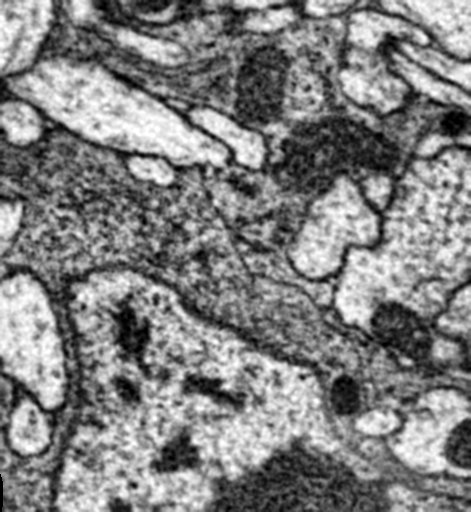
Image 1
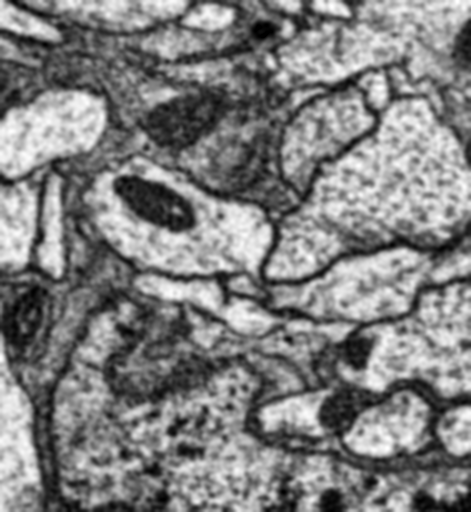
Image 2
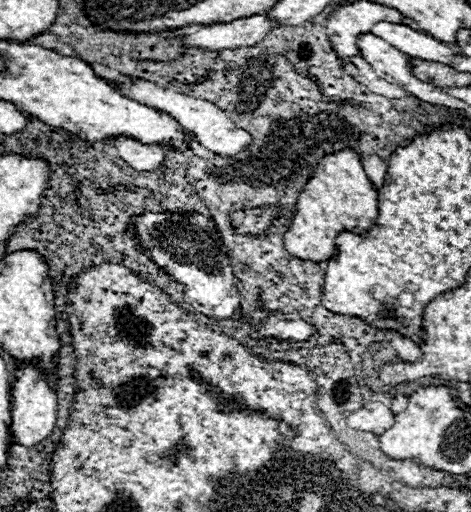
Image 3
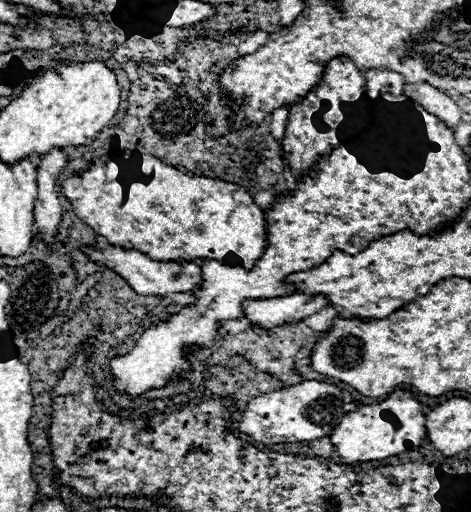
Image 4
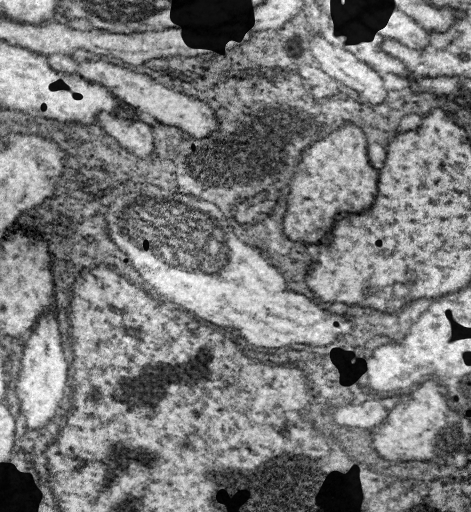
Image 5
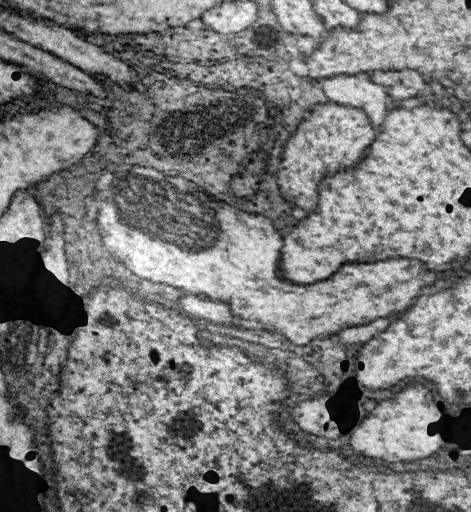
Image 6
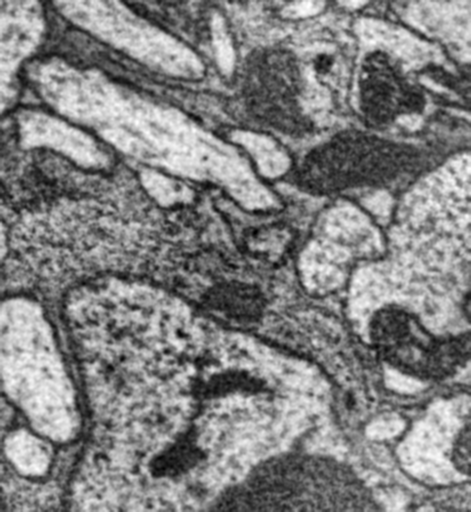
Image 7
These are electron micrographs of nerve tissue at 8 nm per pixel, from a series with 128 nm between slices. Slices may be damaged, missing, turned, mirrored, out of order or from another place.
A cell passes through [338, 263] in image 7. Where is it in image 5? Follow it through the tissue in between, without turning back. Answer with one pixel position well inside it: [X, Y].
[336, 177]

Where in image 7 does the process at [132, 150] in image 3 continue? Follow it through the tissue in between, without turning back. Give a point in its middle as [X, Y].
[166, 193]

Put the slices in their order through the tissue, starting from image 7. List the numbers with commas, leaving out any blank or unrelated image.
7, 1, 3, 5, 6, 2, 4

